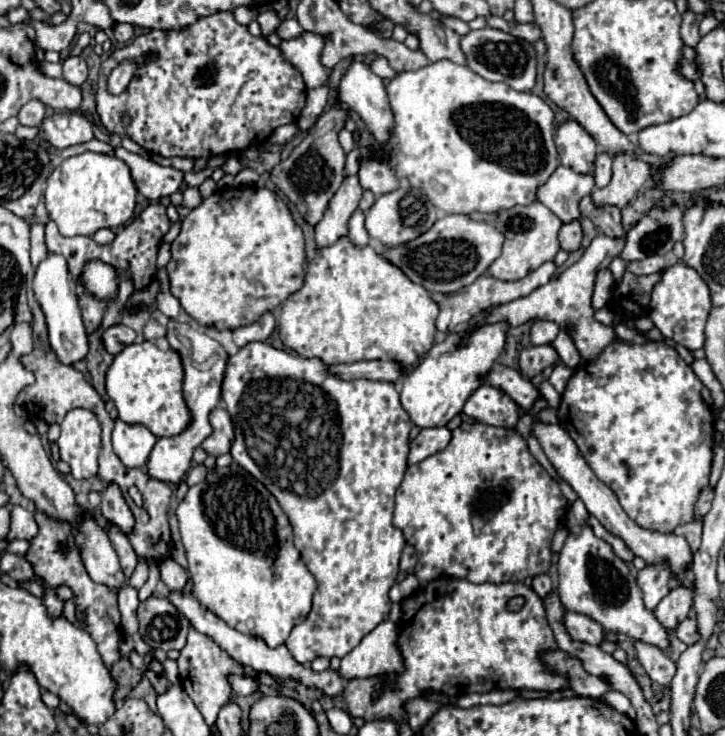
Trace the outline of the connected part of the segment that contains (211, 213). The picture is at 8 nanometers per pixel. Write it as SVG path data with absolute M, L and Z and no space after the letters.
M244 186L244 188L220 188L218 192L214 192L212 196L204 198L200 206L196 206L194 210L190 210L182 222L180 222L180 234L178 238L170 244L170 262L166 264L168 270L168 278L170 278L170 292L180 300L182 308L202 326L214 326L214 328L238 328L240 324L250 324L254 320L258 320L258 316L262 316L268 310L274 310L278 304L282 304L290 294L294 294L296 290L302 288L304 284L304 236L300 226L294 222L286 202L272 190L268 188L258 188L258 186Z

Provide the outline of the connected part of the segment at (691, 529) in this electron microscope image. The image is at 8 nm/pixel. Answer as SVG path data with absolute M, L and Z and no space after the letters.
M694 520L690 524L684 524L684 526L678 526L674 530L676 534L684 534L688 544L690 544L690 550L696 552L698 550L698 544L700 544L700 536L702 536L702 520Z

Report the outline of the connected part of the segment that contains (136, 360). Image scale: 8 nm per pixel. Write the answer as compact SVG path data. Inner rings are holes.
M144 340L126 346L114 356L114 362L106 372L106 392L124 422L144 424L158 438L176 436L190 422L190 414L182 398L182 380L184 370L178 352L160 350L154 342Z

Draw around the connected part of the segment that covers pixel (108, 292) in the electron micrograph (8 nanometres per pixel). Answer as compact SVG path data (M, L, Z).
M90 260L86 262L86 268L82 270L80 284L84 286L84 292L94 296L96 300L114 300L118 296L118 284L120 276L114 266L102 262L102 260Z

